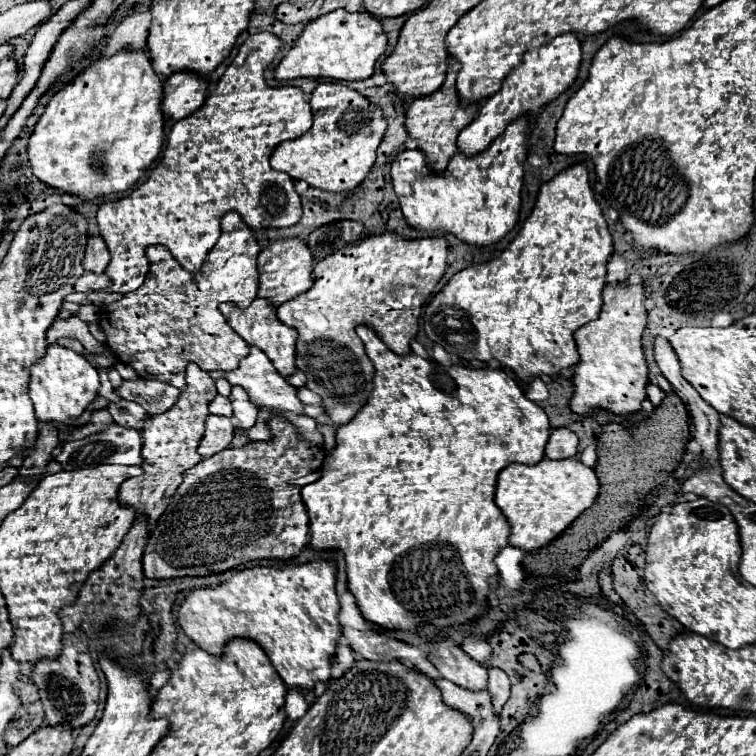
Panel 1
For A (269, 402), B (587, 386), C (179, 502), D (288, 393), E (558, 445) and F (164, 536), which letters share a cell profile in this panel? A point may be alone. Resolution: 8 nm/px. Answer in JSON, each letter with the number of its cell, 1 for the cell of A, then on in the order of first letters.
{"A":1,"B":2,"C":3,"D":1,"E":4,"F":3}

